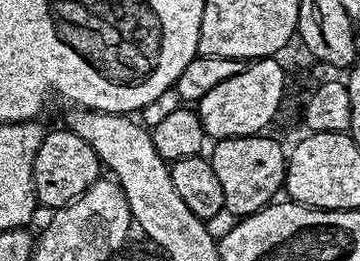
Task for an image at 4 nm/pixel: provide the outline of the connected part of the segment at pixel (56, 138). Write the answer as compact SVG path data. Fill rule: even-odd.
M66 127L44 132L43 142L33 159L33 183L35 200L40 206L48 205L54 211L75 201L101 177L101 162L98 155L76 133Z

